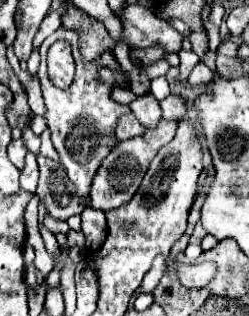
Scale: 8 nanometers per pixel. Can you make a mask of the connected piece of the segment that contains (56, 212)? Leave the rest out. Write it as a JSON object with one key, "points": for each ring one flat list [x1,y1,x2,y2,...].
{"points":[[37,155,37,163,41,171,37,195,47,207,47,213,55,219,69,219,71,215,79,215,83,205,75,195,73,183,69,181,65,169,43,155]]}

